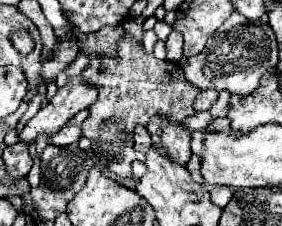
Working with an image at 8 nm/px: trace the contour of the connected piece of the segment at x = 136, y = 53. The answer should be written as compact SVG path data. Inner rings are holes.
M129 32L117 42L115 56L97 56L91 58L85 70L81 72L83 82L97 88L97 100L89 108L91 114L83 122L83 136L91 140L91 152L103 166L123 178L133 178L131 164L135 160L133 140L131 138L135 126L149 124L151 116L165 116L169 122L181 122L187 116L195 114L193 100L199 90L189 84L183 76L183 68L169 60L159 60L153 54L147 54L141 42Z

